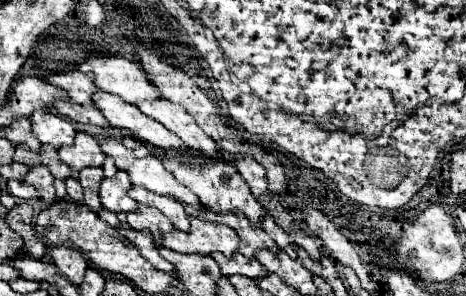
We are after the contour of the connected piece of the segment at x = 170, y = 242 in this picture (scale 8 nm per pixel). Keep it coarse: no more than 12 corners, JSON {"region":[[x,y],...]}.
{"region":[[190,216],[190,232],[164,234],[162,246],[182,254],[222,252],[232,258],[232,228]]}

